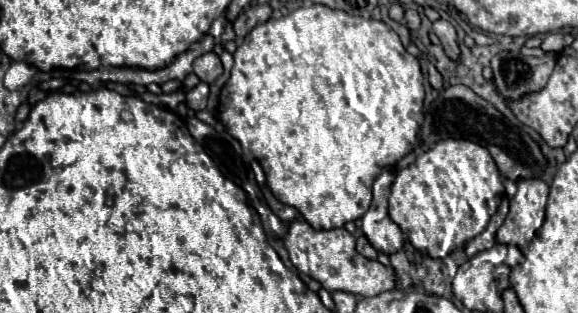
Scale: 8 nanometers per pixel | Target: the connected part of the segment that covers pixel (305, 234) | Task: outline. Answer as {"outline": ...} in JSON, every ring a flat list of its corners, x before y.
{"outline":[[297,218,287,224,287,234,283,238,283,246,287,248,291,262,299,272,321,282,321,286,327,292,345,290,345,292,351,292,357,296,373,296,373,294,381,294,385,290,395,288,393,268,387,268,387,266,379,264,377,260,363,258,355,250,355,238,345,228,333,228,333,246,329,244,329,234,331,232,313,230,303,218]]}

